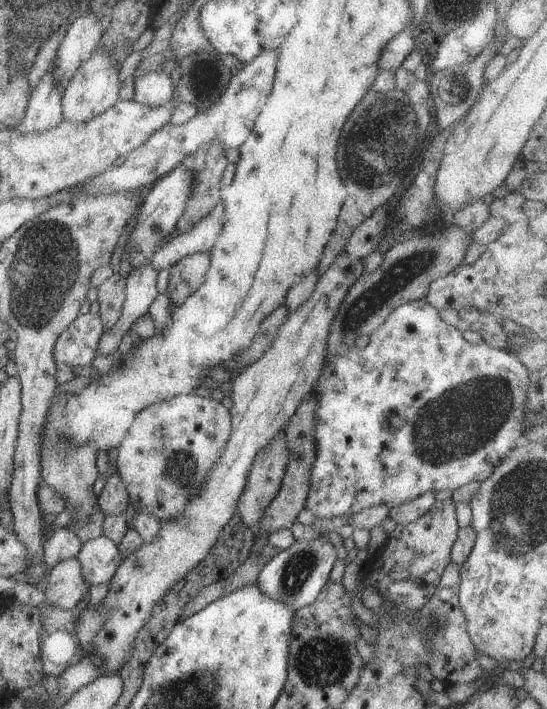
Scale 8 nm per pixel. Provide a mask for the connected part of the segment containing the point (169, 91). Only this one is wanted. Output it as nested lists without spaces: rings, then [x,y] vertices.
[[[148,71],[132,78],[135,88],[134,101],[148,106],[162,106],[175,94],[175,82],[162,71]]]

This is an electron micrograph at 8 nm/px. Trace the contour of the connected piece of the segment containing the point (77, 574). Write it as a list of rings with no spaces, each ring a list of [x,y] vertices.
[[[77,557],[52,561],[52,569],[47,574],[47,587],[43,591],[49,604],[60,610],[72,610],[89,592],[80,561]]]

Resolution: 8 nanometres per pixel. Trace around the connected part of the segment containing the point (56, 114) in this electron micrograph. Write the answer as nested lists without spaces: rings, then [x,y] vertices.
[[[51,64],[47,73],[40,80],[36,90],[31,91],[29,96],[28,108],[25,117],[14,128],[20,133],[40,133],[55,127],[63,118],[62,97],[63,92],[55,82],[53,77],[53,64]]]

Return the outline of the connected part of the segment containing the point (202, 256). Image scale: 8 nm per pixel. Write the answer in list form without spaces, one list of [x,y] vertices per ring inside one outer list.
[[[203,251],[181,258],[168,269],[169,285],[166,294],[171,300],[171,314],[176,307],[182,305],[185,299],[204,284],[210,263],[211,253]]]

